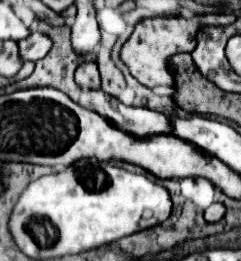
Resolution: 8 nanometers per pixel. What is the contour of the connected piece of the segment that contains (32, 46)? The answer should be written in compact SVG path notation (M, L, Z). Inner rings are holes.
M34 31L26 39L18 41L18 47L20 47L20 57L24 61L38 61L52 49L52 39L44 33Z

